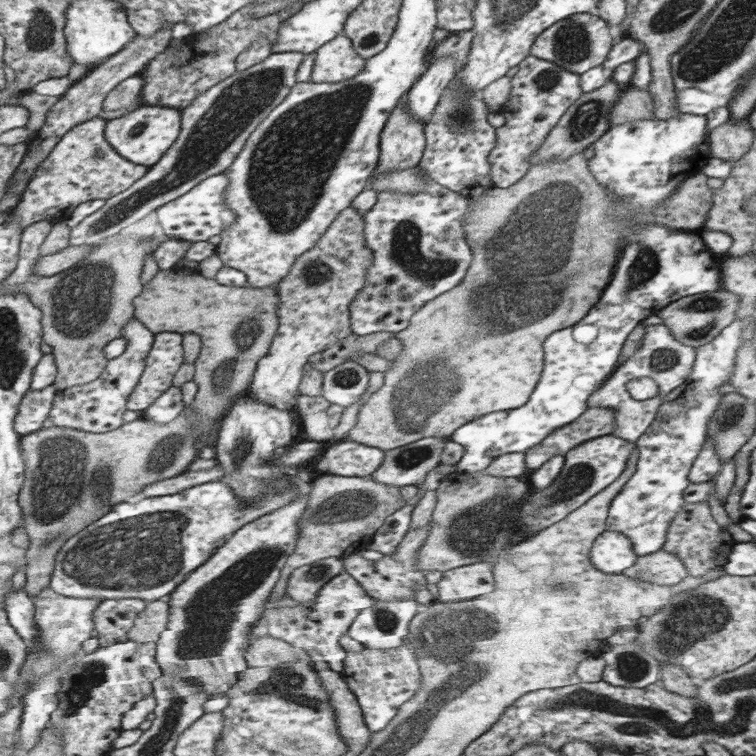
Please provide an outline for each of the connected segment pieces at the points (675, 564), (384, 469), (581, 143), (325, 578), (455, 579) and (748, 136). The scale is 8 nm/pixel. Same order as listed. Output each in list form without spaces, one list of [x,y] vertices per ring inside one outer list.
[[[661,548],[653,554],[637,558],[635,566],[625,570],[623,574],[653,584],[679,584],[683,578],[689,576],[689,570],[677,554]]]
[[[421,438],[407,446],[385,452],[385,462],[379,466],[373,480],[393,486],[421,488],[425,474],[441,464],[441,454],[449,438]]]
[[[607,72],[607,80],[603,82],[601,88],[587,92],[587,94],[581,94],[581,98],[577,102],[573,102],[573,106],[569,106],[569,110],[559,118],[557,126],[553,126],[553,130],[545,138],[545,144],[531,158],[531,162],[535,164],[535,162],[541,162],[541,160],[549,160],[553,156],[559,158],[559,160],[565,160],[569,156],[581,154],[587,146],[595,144],[611,128],[609,112],[615,108],[615,102],[619,100],[621,92],[623,92],[623,84],[617,84],[613,80],[613,74]]]
[[[325,558],[303,566],[291,572],[287,580],[287,596],[303,604],[311,604],[317,598],[317,592],[337,574],[343,572],[343,558]]]
[[[477,562],[471,566],[461,566],[449,572],[443,572],[437,582],[437,602],[457,604],[471,602],[495,590],[493,568],[487,562]]]
[[[747,118],[741,122],[725,122],[713,134],[715,136],[711,136],[711,156],[727,162],[737,162],[743,154],[747,154],[755,138],[755,132],[751,130]]]

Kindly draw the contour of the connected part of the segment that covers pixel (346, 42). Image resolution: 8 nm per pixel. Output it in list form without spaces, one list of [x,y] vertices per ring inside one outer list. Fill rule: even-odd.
[[[341,32],[337,38],[333,38],[333,42],[317,50],[311,80],[315,84],[349,82],[351,78],[359,76],[365,66],[367,60],[355,54],[351,40]]]

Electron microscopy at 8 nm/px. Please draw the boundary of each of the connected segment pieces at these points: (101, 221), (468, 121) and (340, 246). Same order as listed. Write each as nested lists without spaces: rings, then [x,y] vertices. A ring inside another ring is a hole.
[[[297,52],[269,54],[259,64],[243,72],[233,72],[229,78],[195,98],[191,106],[179,110],[181,134],[177,142],[163,154],[163,158],[155,166],[149,168],[149,172],[141,180],[129,186],[129,190],[109,200],[105,208],[101,208],[97,214],[73,228],[71,246],[97,248],[107,240],[119,238],[119,232],[125,226],[141,220],[151,210],[161,208],[163,204],[173,202],[175,198],[181,198],[199,182],[223,174],[245,146],[249,134],[289,96],[291,88],[299,82],[297,70],[303,60],[305,54]]]
[[[461,30],[457,34],[449,34],[443,42],[433,46],[429,54],[429,66],[433,66],[439,60],[453,60],[455,62],[455,74],[453,80],[443,90],[439,104],[435,106],[435,112],[425,122],[425,152],[419,166],[441,186],[465,196],[467,200],[477,202],[489,194],[493,188],[493,176],[491,176],[491,160],[489,154],[497,146],[497,130],[493,130],[487,124],[487,104],[483,102],[483,92],[479,90],[467,90],[463,80],[459,78],[459,72],[465,70],[469,64],[469,54],[473,50],[473,38],[475,32]]]
[[[349,206],[335,218],[321,242],[317,242],[317,250],[309,250],[309,254],[297,258],[293,274],[277,284],[279,330],[267,356],[259,360],[257,372],[253,374],[253,384],[249,386],[251,400],[281,412],[295,410],[293,404],[299,398],[303,372],[311,362],[311,356],[323,354],[335,342],[353,334],[349,322],[351,302],[365,290],[371,264],[373,252],[367,248],[365,218]]]

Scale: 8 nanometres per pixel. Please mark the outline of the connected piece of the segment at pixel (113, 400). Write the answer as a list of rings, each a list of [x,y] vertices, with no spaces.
[[[133,320],[133,322],[129,322],[129,326],[125,326],[125,340],[127,340],[125,354],[111,360],[105,374],[99,380],[95,380],[93,384],[61,390],[57,394],[57,398],[53,402],[53,412],[49,418],[53,422],[53,426],[83,430],[83,432],[91,432],[91,434],[109,434],[109,432],[125,426],[123,424],[125,402],[145,370],[145,358],[153,346],[155,334],[149,332],[141,322]]]

